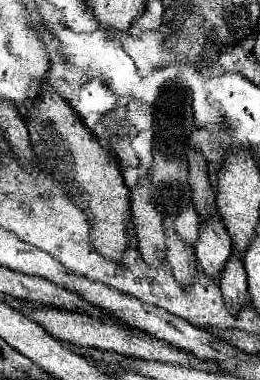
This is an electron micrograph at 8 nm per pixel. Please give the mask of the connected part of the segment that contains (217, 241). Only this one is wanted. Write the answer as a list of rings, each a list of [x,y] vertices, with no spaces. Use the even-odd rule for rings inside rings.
[[[221,216],[207,218],[199,228],[199,240],[195,244],[195,258],[205,276],[219,280],[225,262],[231,256],[231,238],[221,222]]]

